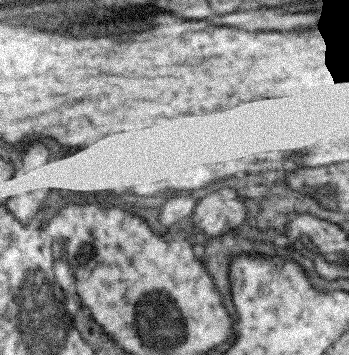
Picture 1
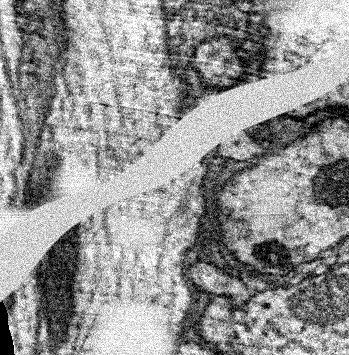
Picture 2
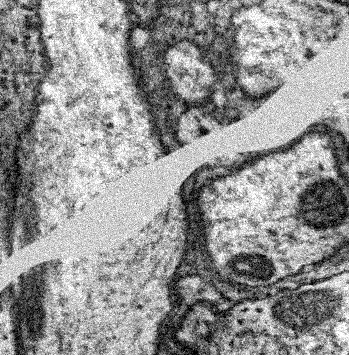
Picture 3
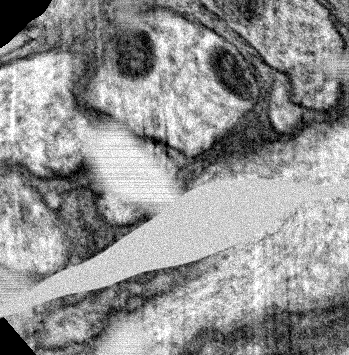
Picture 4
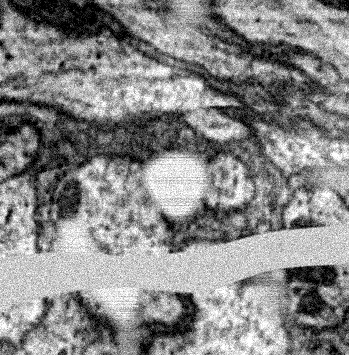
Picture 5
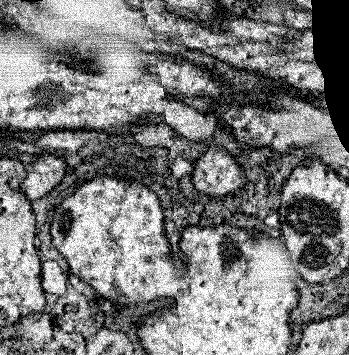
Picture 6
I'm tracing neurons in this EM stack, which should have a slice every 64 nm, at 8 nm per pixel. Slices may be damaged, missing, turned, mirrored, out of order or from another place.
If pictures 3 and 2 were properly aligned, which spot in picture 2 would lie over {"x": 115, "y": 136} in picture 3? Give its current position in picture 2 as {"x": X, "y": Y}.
{"x": 132, "y": 119}

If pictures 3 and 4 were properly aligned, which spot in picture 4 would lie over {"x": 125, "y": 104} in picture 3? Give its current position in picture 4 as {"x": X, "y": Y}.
{"x": 192, "y": 279}

